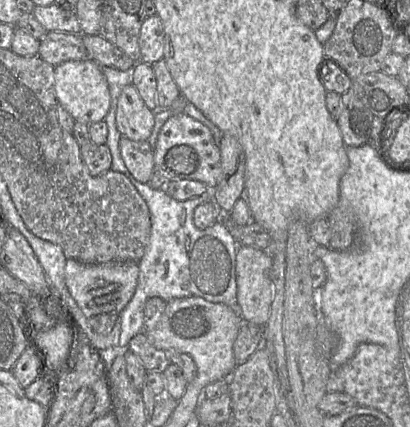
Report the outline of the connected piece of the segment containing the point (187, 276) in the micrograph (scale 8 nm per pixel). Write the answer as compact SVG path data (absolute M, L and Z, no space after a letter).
M102 66L107 80L111 105L104 118L108 127L106 145L112 155L111 169L124 174L145 200L151 219L149 244L140 259L137 286L128 304L120 313L121 331L119 347L128 349L129 341L138 333L143 332L146 324L144 307L151 297L160 297L165 301L174 298L201 297L209 302L223 303L240 314L237 302L236 255L238 245L223 221L217 220L206 229L199 229L193 221L194 210L198 205L212 200L211 190L204 194L179 201L170 197L162 189L154 189L148 183L137 181L128 171L121 157L121 134L116 126L116 109L122 89L132 84L132 72Z

